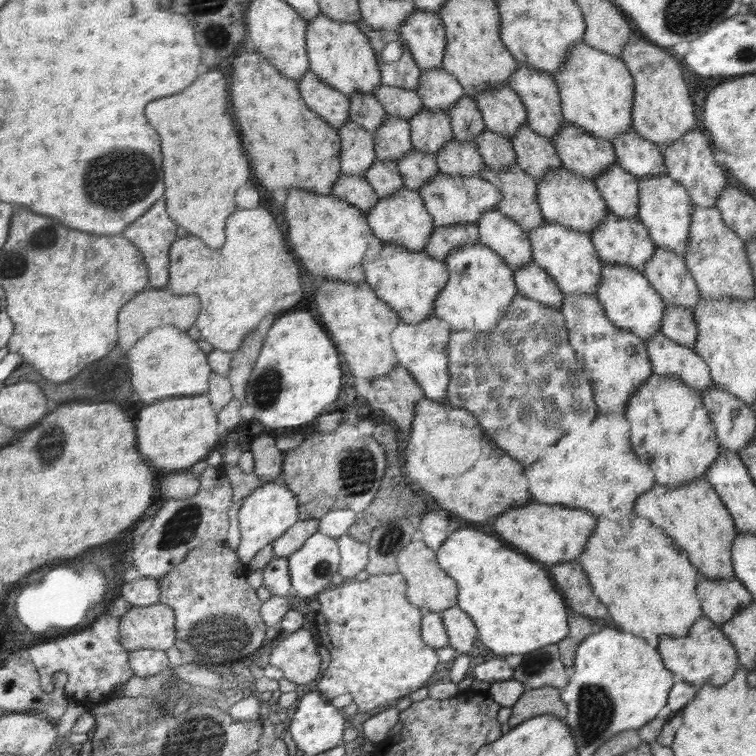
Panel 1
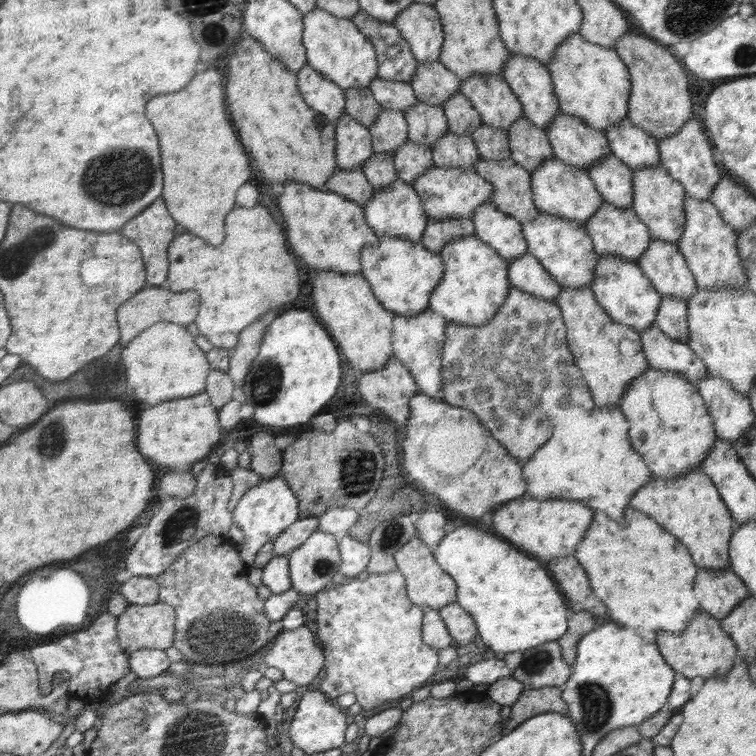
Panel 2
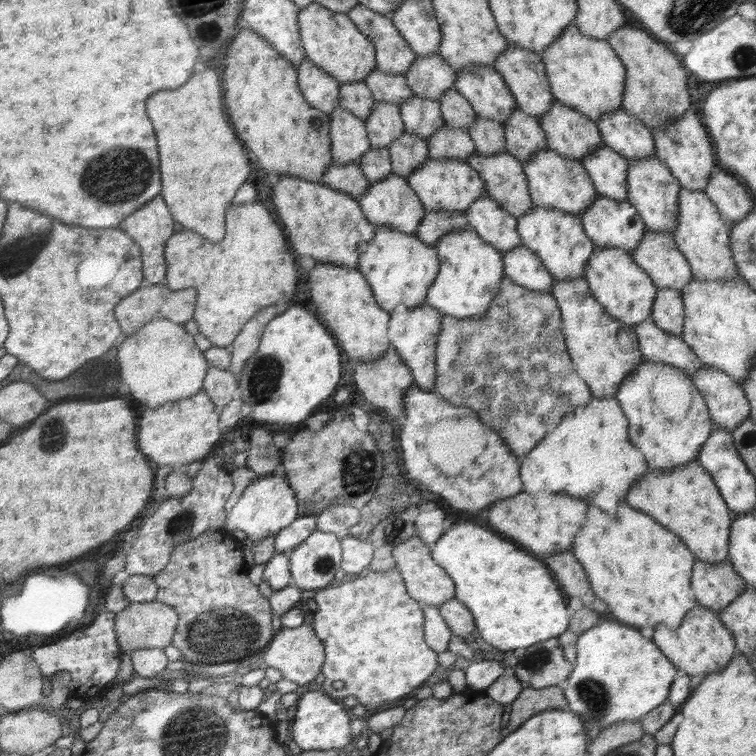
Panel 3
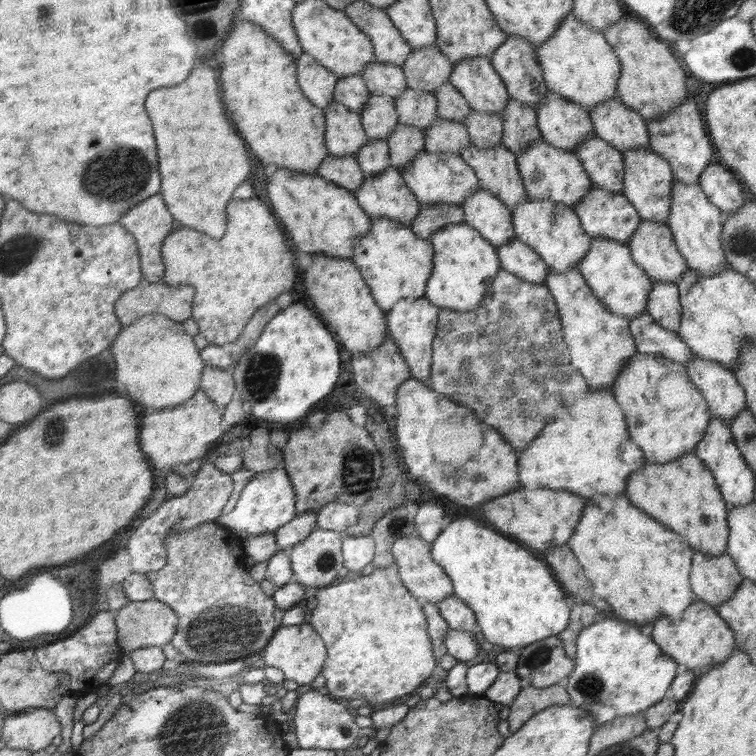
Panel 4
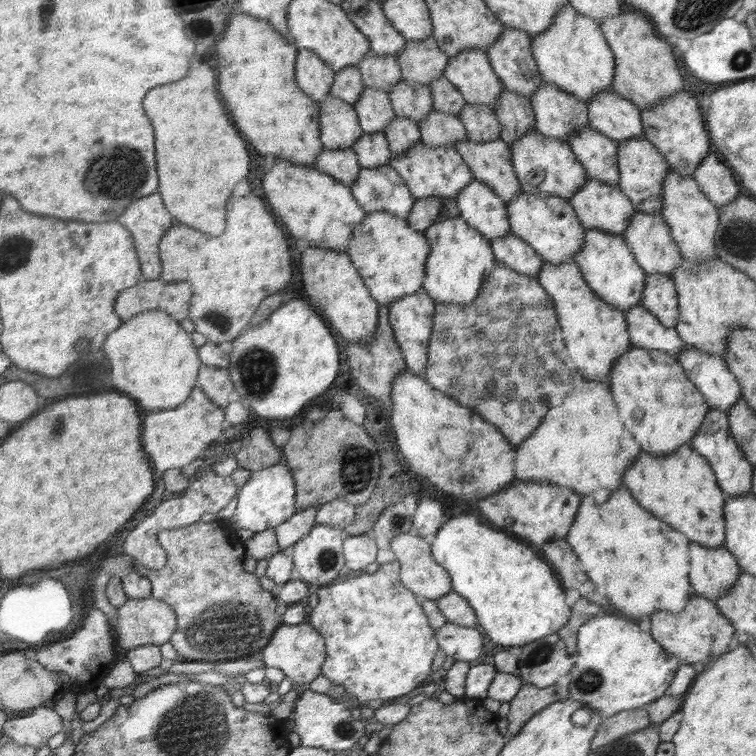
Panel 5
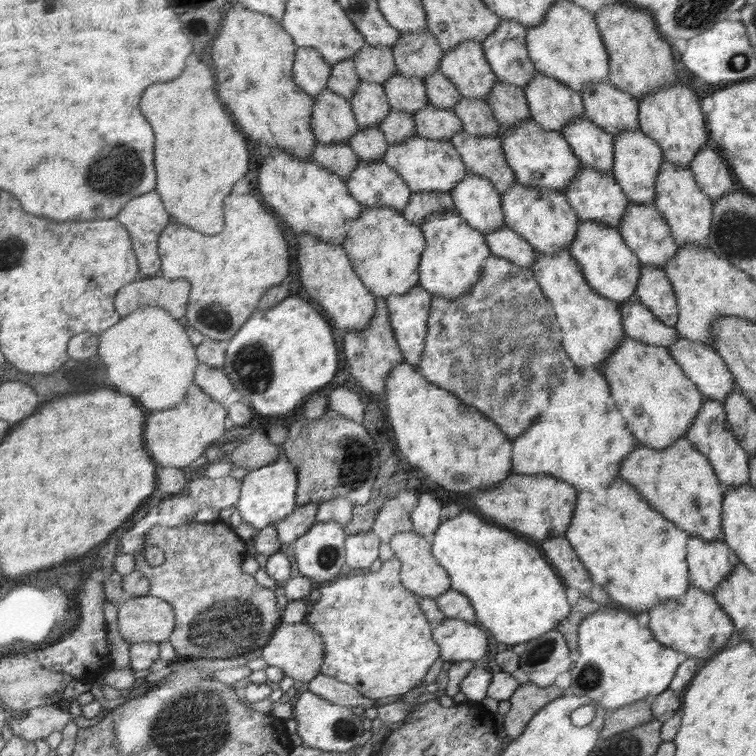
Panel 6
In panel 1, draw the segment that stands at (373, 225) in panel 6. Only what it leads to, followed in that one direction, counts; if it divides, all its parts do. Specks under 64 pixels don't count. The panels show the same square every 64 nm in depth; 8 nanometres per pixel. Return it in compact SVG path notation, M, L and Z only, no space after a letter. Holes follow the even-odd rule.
M383 245L380 255L371 254L364 264L366 269L366 282L381 301L390 305L406 324L422 323L424 319L434 314L438 296L447 288L450 272L444 262L431 257L427 251L411 251L398 245Z

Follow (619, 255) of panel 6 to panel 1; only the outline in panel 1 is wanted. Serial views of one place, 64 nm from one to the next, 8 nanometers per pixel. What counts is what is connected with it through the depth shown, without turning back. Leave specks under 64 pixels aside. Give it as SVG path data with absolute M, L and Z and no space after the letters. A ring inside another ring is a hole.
M606 264L602 270L602 284L596 298L606 309L606 315L620 328L636 333L642 340L662 334L662 320L666 302L646 276L637 268Z

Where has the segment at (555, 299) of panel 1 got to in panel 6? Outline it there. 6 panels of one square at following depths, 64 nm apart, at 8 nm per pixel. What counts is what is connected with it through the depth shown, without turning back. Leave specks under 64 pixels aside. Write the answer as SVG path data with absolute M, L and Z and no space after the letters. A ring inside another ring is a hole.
M500 227L499 230L484 235L492 255L505 258L521 267L531 268L536 258L535 248L510 227Z

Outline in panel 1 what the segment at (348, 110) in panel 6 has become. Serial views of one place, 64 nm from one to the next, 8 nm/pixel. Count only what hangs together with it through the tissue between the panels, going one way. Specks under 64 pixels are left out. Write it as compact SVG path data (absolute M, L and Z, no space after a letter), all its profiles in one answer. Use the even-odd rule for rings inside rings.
M348 119L338 132L342 136L342 174L364 176L378 159L374 137L351 119Z

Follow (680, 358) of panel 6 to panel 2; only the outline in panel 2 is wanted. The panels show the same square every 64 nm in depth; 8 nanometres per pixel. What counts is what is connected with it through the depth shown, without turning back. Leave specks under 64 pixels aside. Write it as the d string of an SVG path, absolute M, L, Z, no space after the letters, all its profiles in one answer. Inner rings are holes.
M708 374L696 387L698 394L703 398L704 406L708 409L708 414L713 418L713 425L718 439L726 439L734 445L735 440L746 429L755 424L750 399L745 394L739 393L727 380Z

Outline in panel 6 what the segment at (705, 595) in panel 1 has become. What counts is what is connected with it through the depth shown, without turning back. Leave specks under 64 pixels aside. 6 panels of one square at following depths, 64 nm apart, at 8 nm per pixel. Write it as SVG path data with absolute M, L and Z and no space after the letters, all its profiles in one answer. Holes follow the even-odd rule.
M692 537L692 551L688 551L687 561L692 587L712 593L734 574L740 560L722 538L712 542Z

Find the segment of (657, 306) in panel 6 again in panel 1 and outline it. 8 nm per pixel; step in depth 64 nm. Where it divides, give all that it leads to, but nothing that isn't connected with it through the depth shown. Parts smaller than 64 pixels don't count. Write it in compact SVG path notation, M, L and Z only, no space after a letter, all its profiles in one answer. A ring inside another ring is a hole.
M666 305L664 320L662 320L662 334L693 350L698 342L698 323L691 309L682 305Z

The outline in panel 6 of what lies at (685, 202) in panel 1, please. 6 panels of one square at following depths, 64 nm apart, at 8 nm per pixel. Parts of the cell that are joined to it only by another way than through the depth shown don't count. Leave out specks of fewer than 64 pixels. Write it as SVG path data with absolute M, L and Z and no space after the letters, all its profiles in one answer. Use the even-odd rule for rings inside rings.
M641 130L622 131L615 136L615 158L613 172L616 182L630 198L630 202L643 205L653 205L655 191L655 180L662 161L663 150L658 142L646 136Z

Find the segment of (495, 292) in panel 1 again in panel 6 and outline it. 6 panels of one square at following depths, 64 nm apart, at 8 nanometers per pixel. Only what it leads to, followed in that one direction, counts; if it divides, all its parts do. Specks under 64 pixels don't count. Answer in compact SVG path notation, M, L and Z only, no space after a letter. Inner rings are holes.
M456 210L430 214L424 218L421 231L425 236L426 248L418 267L419 287L450 300L470 294L482 275L484 263L492 255L484 233L469 225Z

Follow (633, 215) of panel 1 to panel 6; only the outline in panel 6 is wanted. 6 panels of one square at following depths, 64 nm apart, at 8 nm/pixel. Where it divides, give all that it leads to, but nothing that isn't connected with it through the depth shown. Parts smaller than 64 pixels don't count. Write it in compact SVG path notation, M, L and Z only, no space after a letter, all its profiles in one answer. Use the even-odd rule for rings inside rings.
M586 115L572 119L561 132L583 166L614 176L615 138L612 135Z

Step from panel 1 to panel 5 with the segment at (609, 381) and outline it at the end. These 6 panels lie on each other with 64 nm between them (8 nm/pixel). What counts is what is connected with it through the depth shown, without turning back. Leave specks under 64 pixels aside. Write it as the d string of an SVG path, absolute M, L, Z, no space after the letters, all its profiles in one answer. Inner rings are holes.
M574 258L558 264L543 260L536 279L554 297L567 349L571 352L572 369L591 381L608 381L618 358L632 348L625 313L612 308L592 290Z

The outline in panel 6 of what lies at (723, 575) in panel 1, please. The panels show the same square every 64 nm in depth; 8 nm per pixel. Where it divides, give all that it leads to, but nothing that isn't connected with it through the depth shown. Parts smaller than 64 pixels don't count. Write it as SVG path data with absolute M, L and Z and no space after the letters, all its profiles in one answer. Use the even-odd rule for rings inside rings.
M685 436L672 446L650 448L639 442L624 464L624 480L632 484L648 505L700 540L722 538L723 502L729 488L716 477L714 466Z

